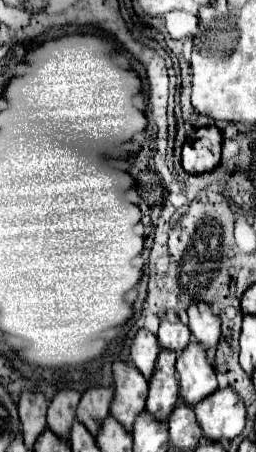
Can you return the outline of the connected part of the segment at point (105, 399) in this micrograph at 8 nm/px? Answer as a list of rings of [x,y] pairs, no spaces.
[[[91,387],[83,393],[77,407],[77,419],[91,431],[91,435],[97,435],[103,419],[109,415],[111,399],[113,387]]]

